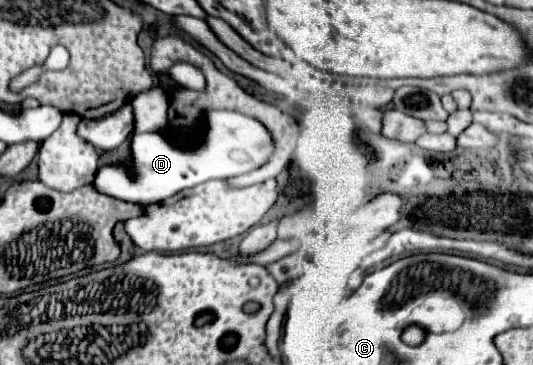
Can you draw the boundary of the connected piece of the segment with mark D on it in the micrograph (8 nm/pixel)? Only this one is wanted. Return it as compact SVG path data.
M208 111L206 141L194 151L182 151L168 143L160 133L138 133L132 137L136 145L136 179L128 175L128 167L106 165L106 181L98 183L102 191L122 201L152 205L182 189L196 187L210 179L228 179L250 173L270 161L274 153L274 139L270 131L254 117L244 117L238 111Z

